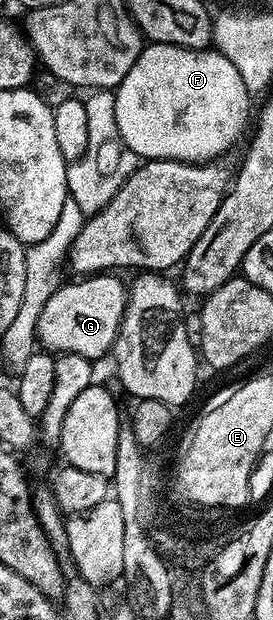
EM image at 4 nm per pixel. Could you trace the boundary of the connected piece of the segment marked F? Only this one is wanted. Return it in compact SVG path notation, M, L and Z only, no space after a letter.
M168 43L144 46L133 69L119 82L114 92L117 129L123 144L140 160L176 159L178 163L210 164L223 155L239 139L247 127L251 99L241 73L218 50L190 51L188 47L174 47Z

